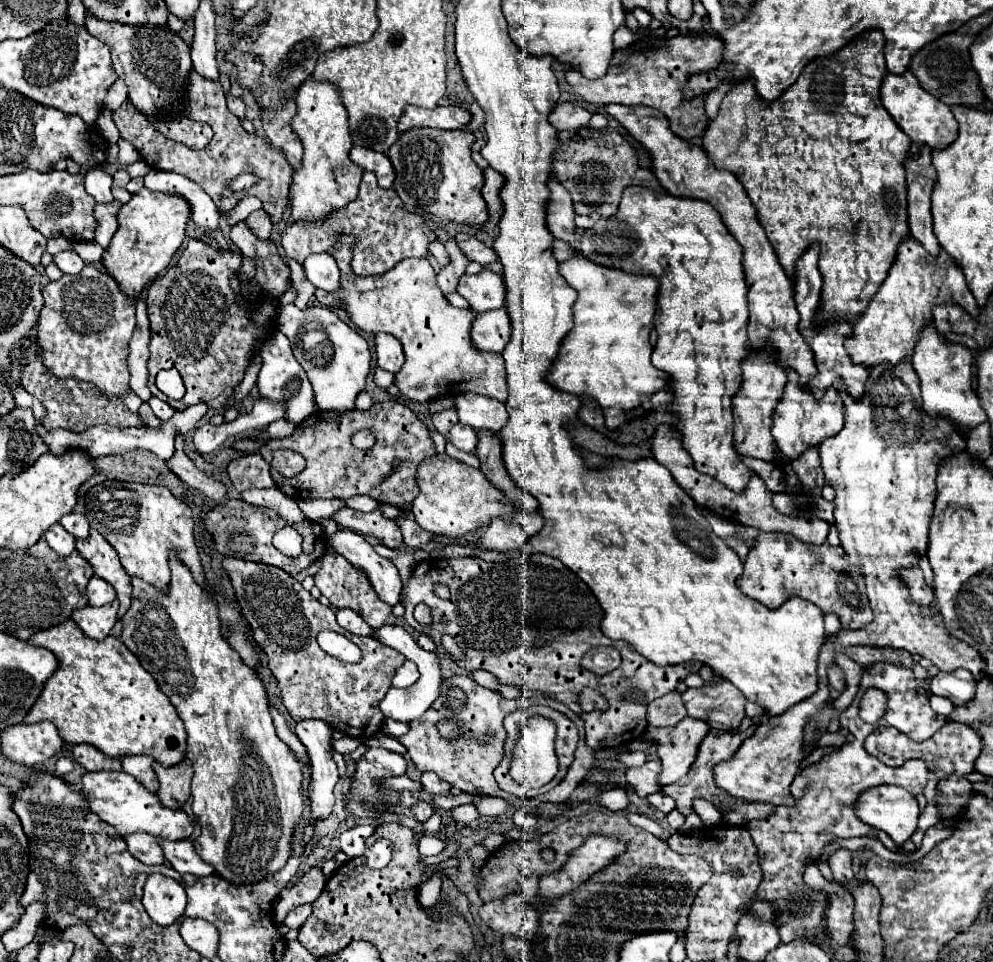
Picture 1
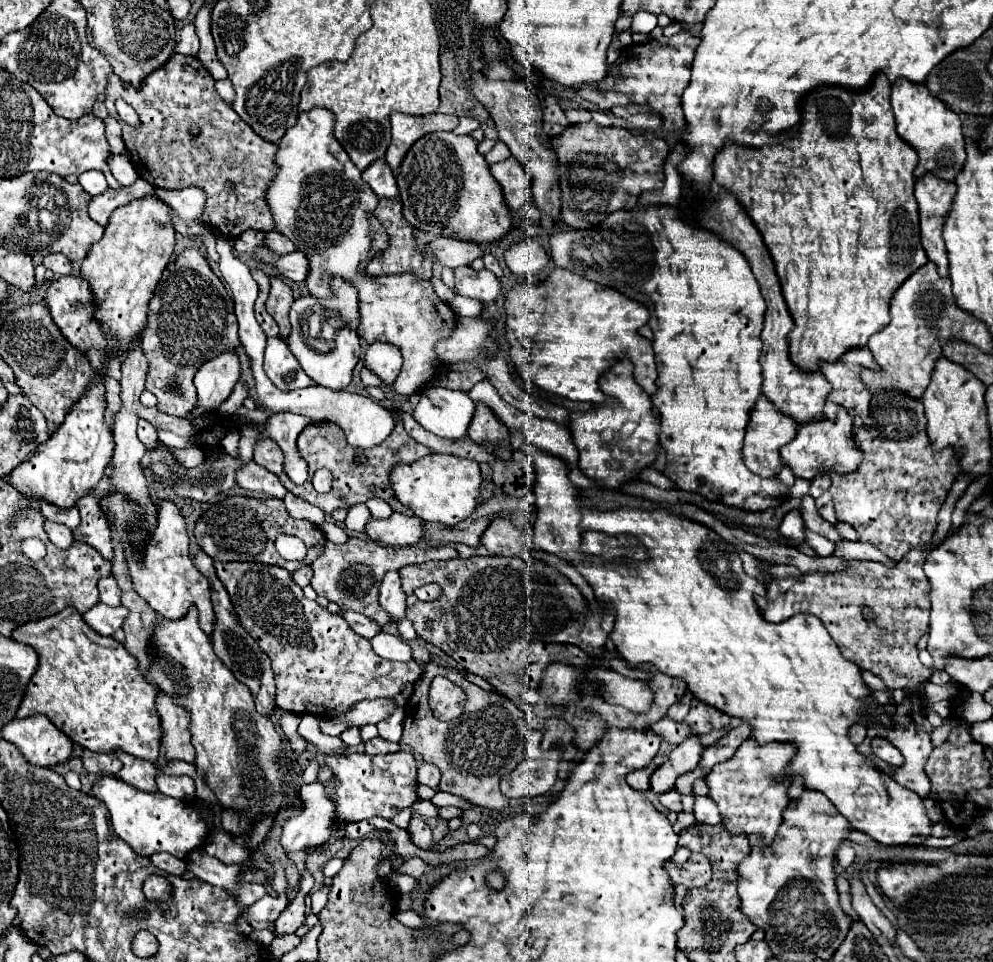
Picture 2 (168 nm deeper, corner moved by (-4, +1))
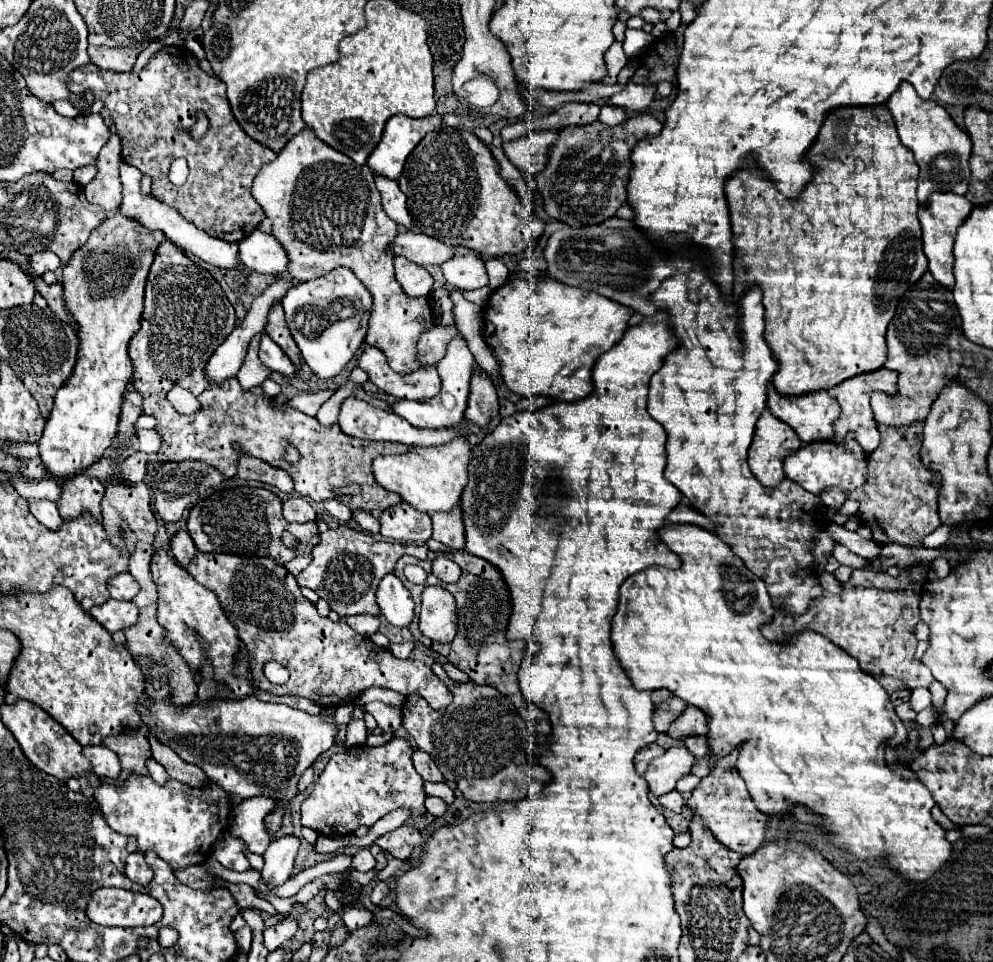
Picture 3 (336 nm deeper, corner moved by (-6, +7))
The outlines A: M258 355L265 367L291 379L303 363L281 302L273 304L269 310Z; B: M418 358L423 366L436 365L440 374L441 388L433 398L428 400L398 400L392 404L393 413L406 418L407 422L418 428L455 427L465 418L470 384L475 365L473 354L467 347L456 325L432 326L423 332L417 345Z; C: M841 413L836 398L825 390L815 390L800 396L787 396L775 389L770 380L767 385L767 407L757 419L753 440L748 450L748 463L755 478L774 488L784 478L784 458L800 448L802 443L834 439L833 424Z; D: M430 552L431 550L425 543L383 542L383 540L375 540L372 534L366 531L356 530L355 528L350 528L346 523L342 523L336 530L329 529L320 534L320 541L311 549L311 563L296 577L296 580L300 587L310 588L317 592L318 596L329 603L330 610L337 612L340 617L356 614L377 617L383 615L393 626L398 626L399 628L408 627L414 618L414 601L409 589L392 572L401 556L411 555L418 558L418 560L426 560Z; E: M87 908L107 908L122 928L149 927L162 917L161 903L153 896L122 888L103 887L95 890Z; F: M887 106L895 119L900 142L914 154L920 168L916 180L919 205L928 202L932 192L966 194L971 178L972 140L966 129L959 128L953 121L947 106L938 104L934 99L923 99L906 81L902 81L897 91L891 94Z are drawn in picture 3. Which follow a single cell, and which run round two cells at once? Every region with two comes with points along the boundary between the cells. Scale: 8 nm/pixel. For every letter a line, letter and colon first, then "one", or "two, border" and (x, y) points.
A: two, border (264, 333), (271, 338), (298, 368)
B: two, border (460, 335), (456, 336), (449, 343), (444, 355), (436, 365)
C: two, border (765, 407), (782, 419), (802, 442)
D: two, border (391, 573), (387, 573), (376, 587), (375, 598), (381, 614)
E: one
F: one

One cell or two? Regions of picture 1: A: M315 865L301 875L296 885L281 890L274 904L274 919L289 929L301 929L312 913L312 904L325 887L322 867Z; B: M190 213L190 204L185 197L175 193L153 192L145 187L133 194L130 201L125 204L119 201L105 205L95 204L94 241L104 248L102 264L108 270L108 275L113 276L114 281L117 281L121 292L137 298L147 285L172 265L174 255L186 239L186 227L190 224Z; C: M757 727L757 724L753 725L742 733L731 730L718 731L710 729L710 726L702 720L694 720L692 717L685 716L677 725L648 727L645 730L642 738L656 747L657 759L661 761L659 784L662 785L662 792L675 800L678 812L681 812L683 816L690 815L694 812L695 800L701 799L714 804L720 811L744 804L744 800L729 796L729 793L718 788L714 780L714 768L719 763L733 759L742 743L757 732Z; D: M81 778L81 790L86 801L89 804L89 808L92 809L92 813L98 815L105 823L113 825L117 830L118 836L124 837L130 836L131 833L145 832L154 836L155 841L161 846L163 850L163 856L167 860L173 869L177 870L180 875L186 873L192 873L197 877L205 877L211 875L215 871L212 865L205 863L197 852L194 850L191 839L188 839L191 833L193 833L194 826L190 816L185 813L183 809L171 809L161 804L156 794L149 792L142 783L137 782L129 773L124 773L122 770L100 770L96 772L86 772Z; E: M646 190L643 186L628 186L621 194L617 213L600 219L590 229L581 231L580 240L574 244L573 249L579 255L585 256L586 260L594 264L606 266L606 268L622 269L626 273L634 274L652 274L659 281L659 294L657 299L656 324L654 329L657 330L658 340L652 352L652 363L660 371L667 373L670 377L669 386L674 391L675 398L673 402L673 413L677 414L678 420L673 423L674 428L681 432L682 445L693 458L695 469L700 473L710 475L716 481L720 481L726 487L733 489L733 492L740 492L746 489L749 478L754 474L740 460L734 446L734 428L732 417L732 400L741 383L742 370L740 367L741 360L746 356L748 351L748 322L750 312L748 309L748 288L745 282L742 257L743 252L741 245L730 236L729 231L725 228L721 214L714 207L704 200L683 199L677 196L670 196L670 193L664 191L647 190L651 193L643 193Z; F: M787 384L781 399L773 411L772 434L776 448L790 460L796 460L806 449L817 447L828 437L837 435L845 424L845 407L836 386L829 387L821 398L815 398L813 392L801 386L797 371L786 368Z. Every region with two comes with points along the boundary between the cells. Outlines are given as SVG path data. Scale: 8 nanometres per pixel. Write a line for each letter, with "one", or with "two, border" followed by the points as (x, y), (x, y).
A: two, border (311, 904), (306, 902), (295, 906), (284, 917), (283, 923)
B: two, border (121, 204), (116, 215), (116, 230), (108, 246), (104, 249)
C: two, border (710, 729), (700, 741), (694, 760), (688, 770), (677, 780), (662, 786)
D: two, border (154, 836), (158, 835), (171, 840), (187, 839)
E: one
F: one

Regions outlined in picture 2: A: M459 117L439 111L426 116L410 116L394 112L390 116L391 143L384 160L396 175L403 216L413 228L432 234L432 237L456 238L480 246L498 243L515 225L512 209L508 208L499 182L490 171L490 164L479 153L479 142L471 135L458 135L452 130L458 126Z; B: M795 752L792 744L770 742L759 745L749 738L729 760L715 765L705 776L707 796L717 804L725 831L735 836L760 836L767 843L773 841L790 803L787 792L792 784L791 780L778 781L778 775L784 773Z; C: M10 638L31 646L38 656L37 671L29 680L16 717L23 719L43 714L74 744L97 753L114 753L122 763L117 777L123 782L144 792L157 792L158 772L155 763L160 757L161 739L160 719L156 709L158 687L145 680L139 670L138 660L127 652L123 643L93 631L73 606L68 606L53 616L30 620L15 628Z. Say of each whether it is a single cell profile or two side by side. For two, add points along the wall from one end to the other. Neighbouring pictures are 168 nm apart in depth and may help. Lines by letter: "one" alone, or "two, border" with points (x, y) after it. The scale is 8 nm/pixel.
A: two, border (451, 131), (431, 131), (423, 135), (406, 152), (396, 175)
B: one
C: two, border (114, 752), (117, 748), (120, 748), (141, 759), (154, 763)

